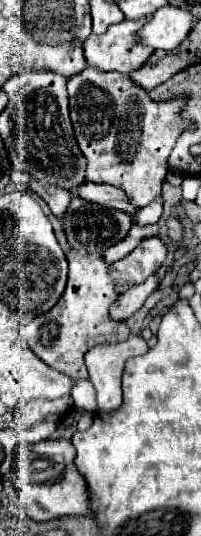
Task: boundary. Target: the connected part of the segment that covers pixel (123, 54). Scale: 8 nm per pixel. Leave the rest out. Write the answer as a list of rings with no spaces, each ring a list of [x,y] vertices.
[[[150,17],[146,19],[140,19],[140,21],[128,21],[124,19],[124,23],[118,23],[118,25],[110,25],[106,35],[90,35],[86,41],[84,41],[84,57],[86,57],[86,65],[88,67],[98,67],[100,71],[118,71],[118,73],[130,73],[134,69],[140,69],[146,59],[152,55],[152,49],[150,47],[142,47],[136,43],[136,33],[138,29],[148,21]]]

